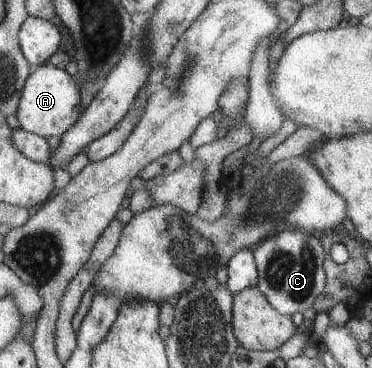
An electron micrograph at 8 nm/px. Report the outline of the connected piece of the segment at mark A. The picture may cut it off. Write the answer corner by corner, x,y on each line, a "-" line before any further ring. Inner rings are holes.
46,62
32,69
31,77
24,86
16,117
23,130
48,139
50,136
62,136
68,132
82,116
80,107
81,93
76,78
70,76
64,67
58,68

